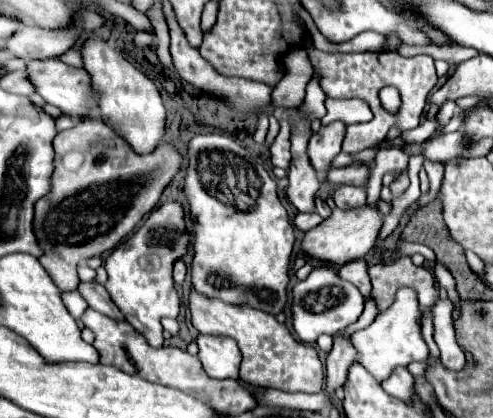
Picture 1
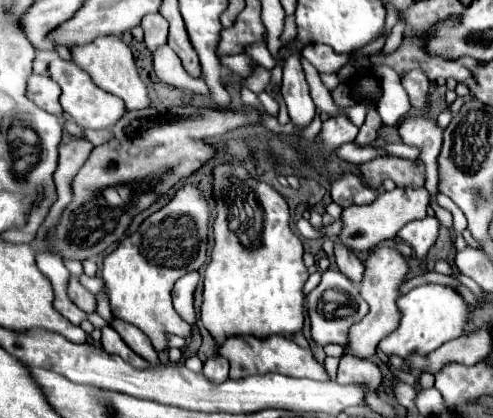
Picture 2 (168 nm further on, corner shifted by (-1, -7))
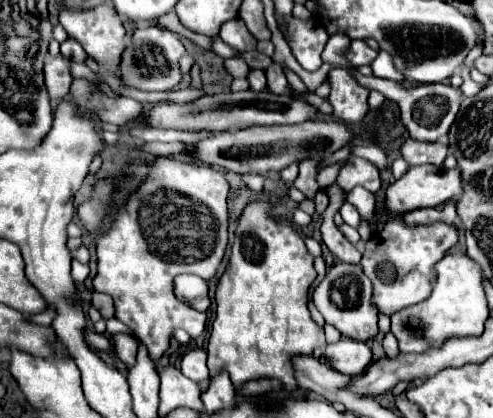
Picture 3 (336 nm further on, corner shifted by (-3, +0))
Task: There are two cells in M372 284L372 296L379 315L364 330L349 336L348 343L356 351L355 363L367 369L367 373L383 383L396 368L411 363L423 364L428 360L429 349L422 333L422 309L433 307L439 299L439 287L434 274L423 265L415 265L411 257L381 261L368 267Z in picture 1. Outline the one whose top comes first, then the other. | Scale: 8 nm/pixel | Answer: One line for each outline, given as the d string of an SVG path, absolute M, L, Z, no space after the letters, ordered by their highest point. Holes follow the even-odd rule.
M411 257L381 261L368 267L372 284L372 296L379 314L387 311L395 302L400 288L415 290L422 309L433 307L439 299L439 287L434 274L423 265L415 265Z
M409 287L400 288L395 302L386 312L376 317L370 326L349 336L348 343L356 351L355 363L367 369L367 373L371 373L377 382L383 383L387 377L392 376L396 368L406 367L411 363L423 364L428 360L429 349L421 335L422 308L415 290Z

